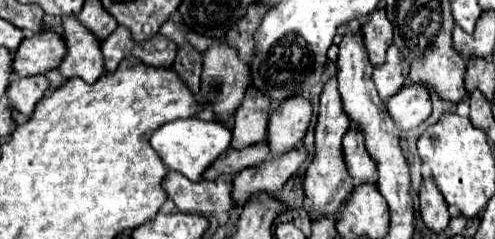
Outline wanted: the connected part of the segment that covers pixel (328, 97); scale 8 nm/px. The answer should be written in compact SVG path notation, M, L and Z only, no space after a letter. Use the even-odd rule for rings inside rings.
M332 77L324 85L324 93L320 95L320 113L316 123L316 151L304 177L304 195L312 203L312 209L310 209L312 221L324 215L338 215L344 201L352 195L354 183L352 179L348 179L348 171L344 171L344 157L342 157L342 137L348 131L348 127L350 123L348 123L348 117L344 115L340 93L336 91L336 79Z

